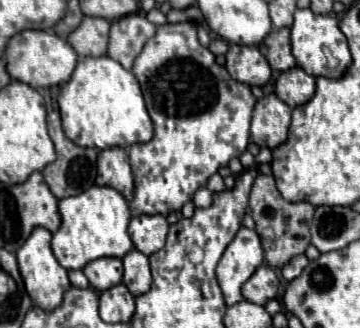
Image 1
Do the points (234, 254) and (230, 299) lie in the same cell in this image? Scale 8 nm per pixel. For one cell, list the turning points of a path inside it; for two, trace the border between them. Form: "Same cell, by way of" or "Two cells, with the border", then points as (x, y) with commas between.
Same cell, by way of (242, 274), (234, 290)

